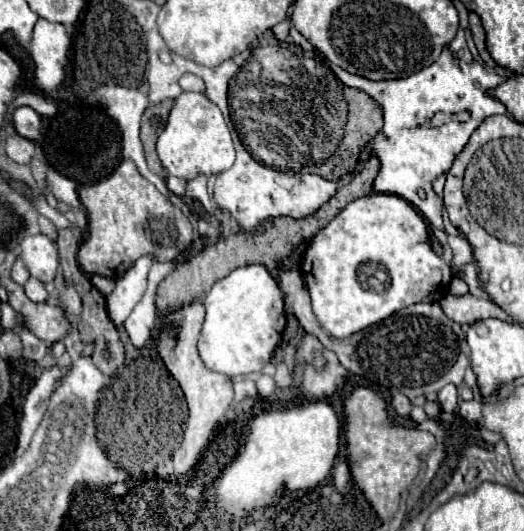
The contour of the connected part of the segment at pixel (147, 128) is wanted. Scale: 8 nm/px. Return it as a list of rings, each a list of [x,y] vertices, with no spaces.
[[[163,100],[161,104],[149,106],[141,120],[141,142],[145,148],[145,158],[147,158],[149,168],[155,174],[165,174],[165,170],[161,168],[161,162],[157,160],[155,142],[157,142],[157,136],[161,134],[161,128],[165,128],[165,120],[169,116],[171,106],[173,106],[173,100]]]

